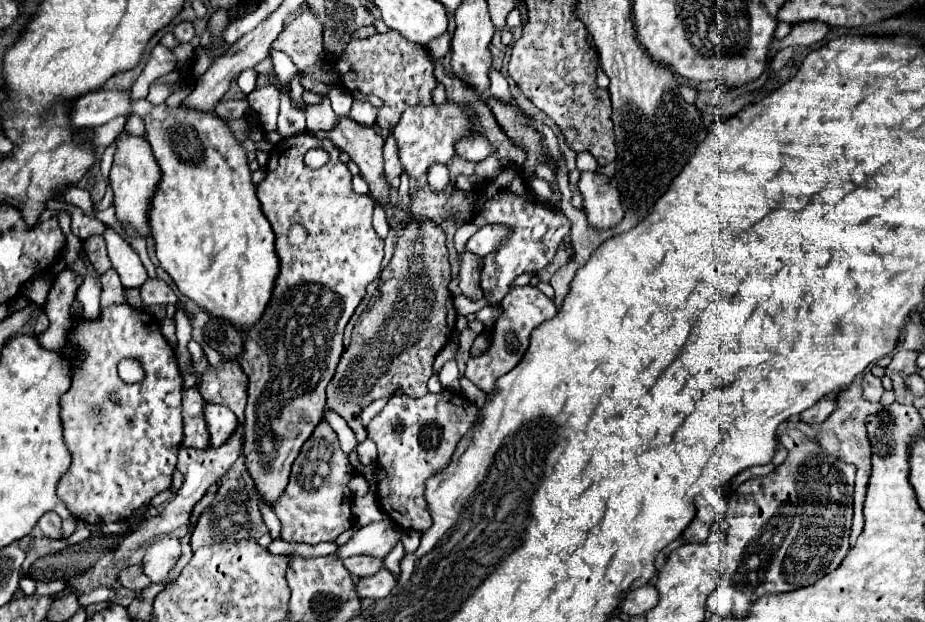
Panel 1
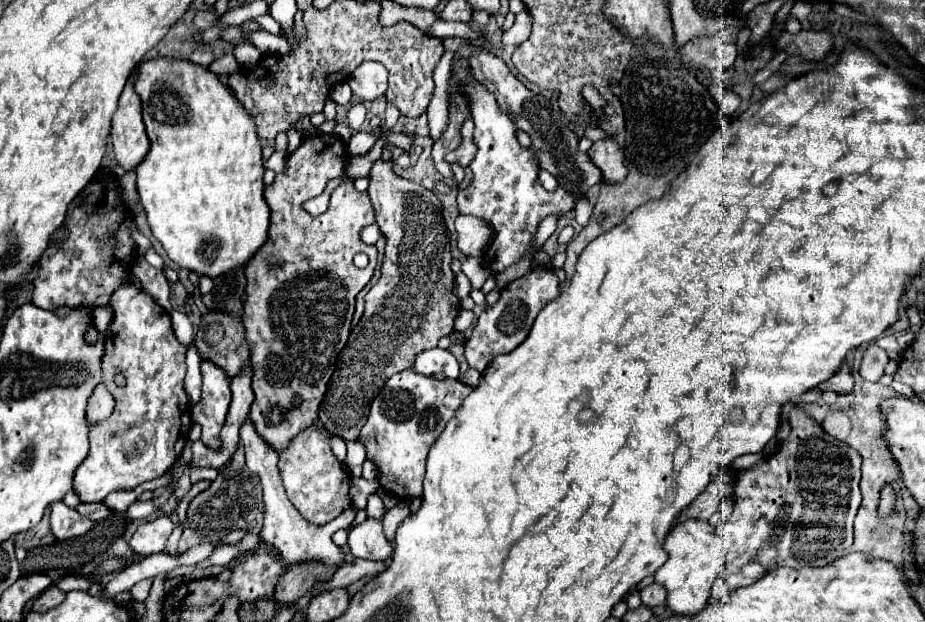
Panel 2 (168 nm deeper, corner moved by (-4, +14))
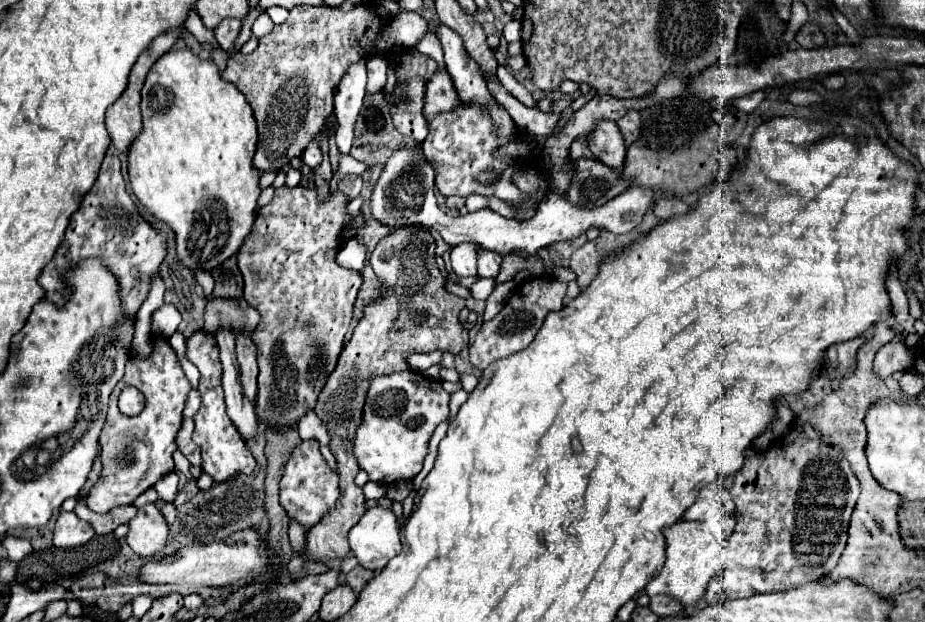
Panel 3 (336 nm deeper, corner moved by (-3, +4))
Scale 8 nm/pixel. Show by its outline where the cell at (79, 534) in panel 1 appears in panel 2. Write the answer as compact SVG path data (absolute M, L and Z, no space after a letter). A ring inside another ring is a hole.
M65 502L51 504L51 530L59 540L83 536L93 528L93 522L81 516L75 508L69 508Z

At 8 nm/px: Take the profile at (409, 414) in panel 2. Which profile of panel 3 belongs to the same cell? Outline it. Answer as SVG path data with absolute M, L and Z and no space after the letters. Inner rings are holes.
M414 370L376 376L370 382L362 422L354 436L354 456L370 480L394 484L410 480L422 470L436 426L448 420L448 400L450 394L442 388L440 380Z

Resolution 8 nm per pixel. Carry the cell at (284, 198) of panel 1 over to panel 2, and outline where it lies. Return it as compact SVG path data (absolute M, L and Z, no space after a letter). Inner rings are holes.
M317 134L313 138L303 138L301 146L295 150L295 152L289 152L287 160L285 160L285 170L279 172L273 180L273 184L265 186L265 200L271 208L271 226L269 226L269 240L267 244L251 258L251 262L247 262L245 266L245 276L247 276L247 300L245 300L245 314L243 314L243 326L245 326L245 338L249 342L249 350L251 350L251 368L253 368L253 392L255 392L255 402L251 406L251 412L249 412L249 418L251 422L255 422L255 430L259 430L259 436L265 440L265 442L271 442L271 446L275 446L275 450L285 450L287 444L291 444L291 440L301 432L305 430L307 426L315 424L317 420L317 412L319 412L319 404L325 396L325 390L327 390L327 382L335 370L335 362L337 362L337 354L345 348L347 344L347 338L349 338L349 330L351 330L351 318L353 318L353 312L355 312L355 296L369 284L369 280L373 278L373 272L375 272L375 264L377 264L377 248L371 246L371 244L365 244L361 240L361 230L369 224L375 222L375 208L371 206L371 198L367 192L357 192L355 190L355 178L351 178L347 174L347 148L345 144L339 140L339 136L335 134ZM329 180L341 180L341 184L333 190L331 194L331 202L329 202L329 208L319 214L319 216L311 216L303 204L315 196L319 196L327 182ZM355 254L367 254L369 258L369 264L365 268L357 268L353 258Z

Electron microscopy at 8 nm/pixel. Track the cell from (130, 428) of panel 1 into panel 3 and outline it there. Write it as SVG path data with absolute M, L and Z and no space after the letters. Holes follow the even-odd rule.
M154 338L154 354L150 358L128 360L124 378L110 394L108 418L100 436L102 474L88 494L90 510L106 514L116 506L132 504L142 492L152 488L158 478L174 470L172 454L176 452L176 434L182 424L182 410L190 390L192 386L166 338ZM126 386L136 386L146 398L144 410L134 418L124 416L118 410L118 396Z

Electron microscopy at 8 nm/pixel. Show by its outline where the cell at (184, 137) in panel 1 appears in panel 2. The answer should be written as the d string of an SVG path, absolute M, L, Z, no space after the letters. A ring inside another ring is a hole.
M157 58L141 62L135 78L135 92L143 102L151 138L151 150L135 170L137 192L153 236L163 244L167 256L179 268L187 268L201 276L211 276L215 280L227 272L245 268L251 254L267 242L271 218L263 198L265 170L253 118L213 72L189 60Z

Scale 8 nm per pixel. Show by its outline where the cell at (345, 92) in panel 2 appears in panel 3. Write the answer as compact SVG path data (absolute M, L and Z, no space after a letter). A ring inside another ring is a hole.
M354 64L350 72L342 78L338 92L334 96L334 112L338 116L338 130L336 130L336 146L342 154L348 154L352 148L352 136L354 136L354 122L362 108L362 100L366 94L366 66Z

